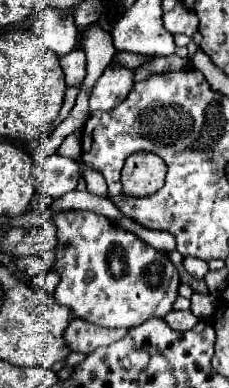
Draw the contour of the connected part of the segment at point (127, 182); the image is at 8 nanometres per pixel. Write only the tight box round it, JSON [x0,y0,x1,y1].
[121,153,167,197]

